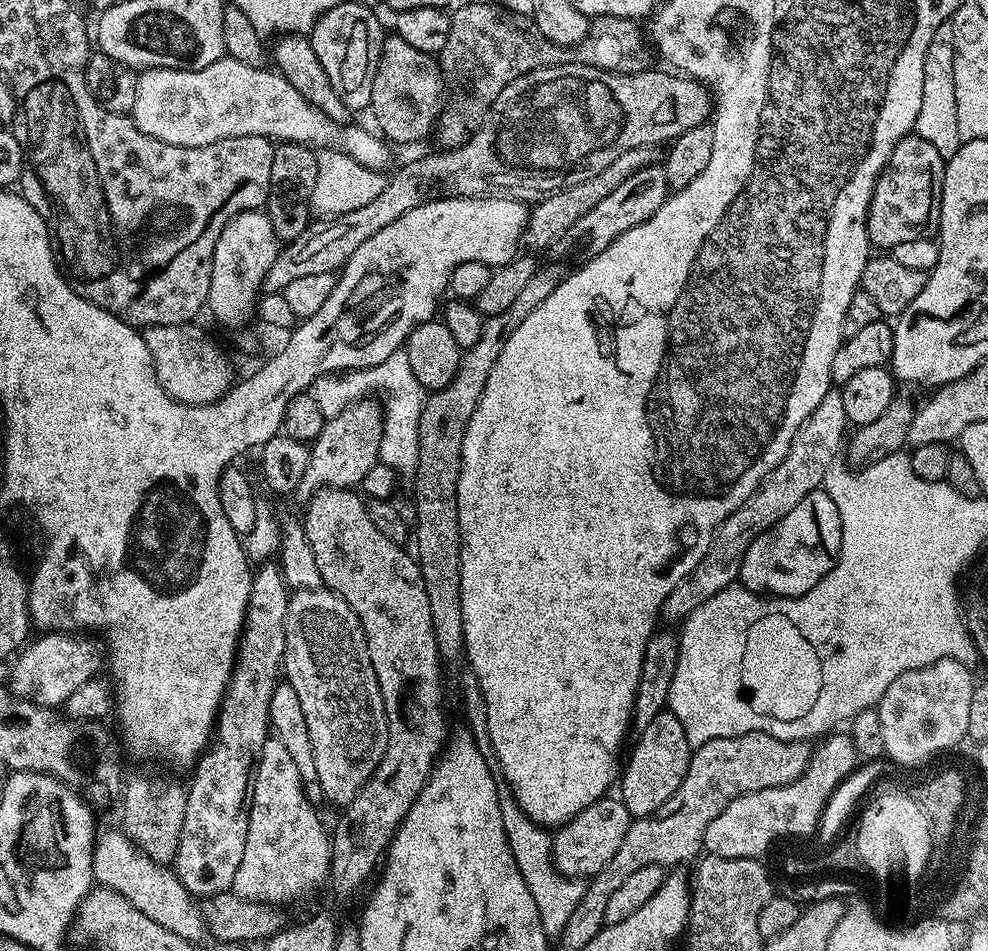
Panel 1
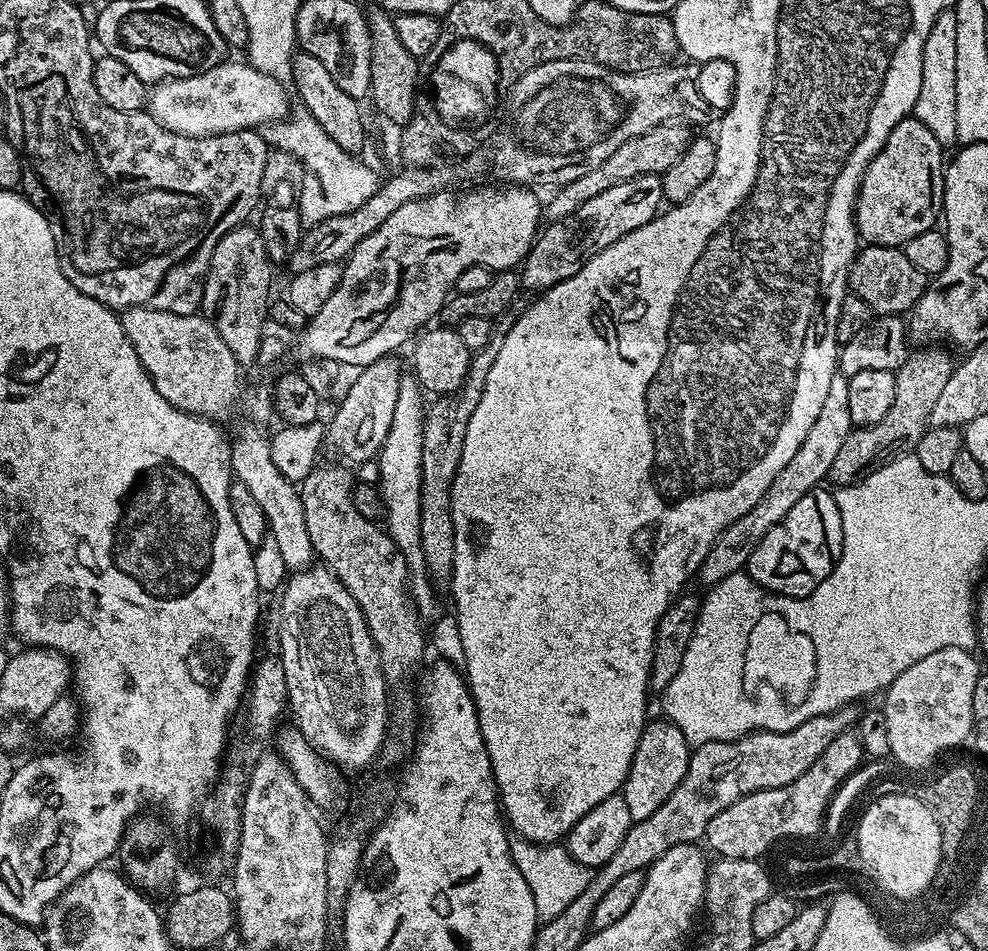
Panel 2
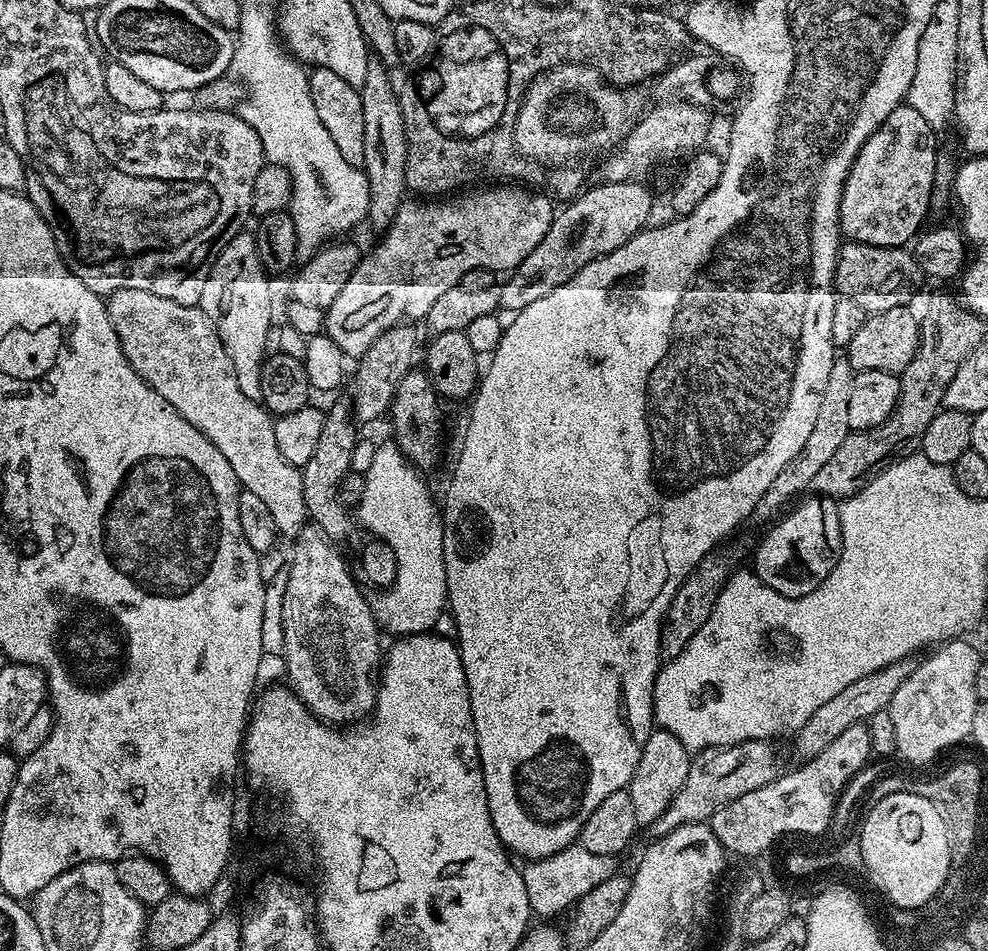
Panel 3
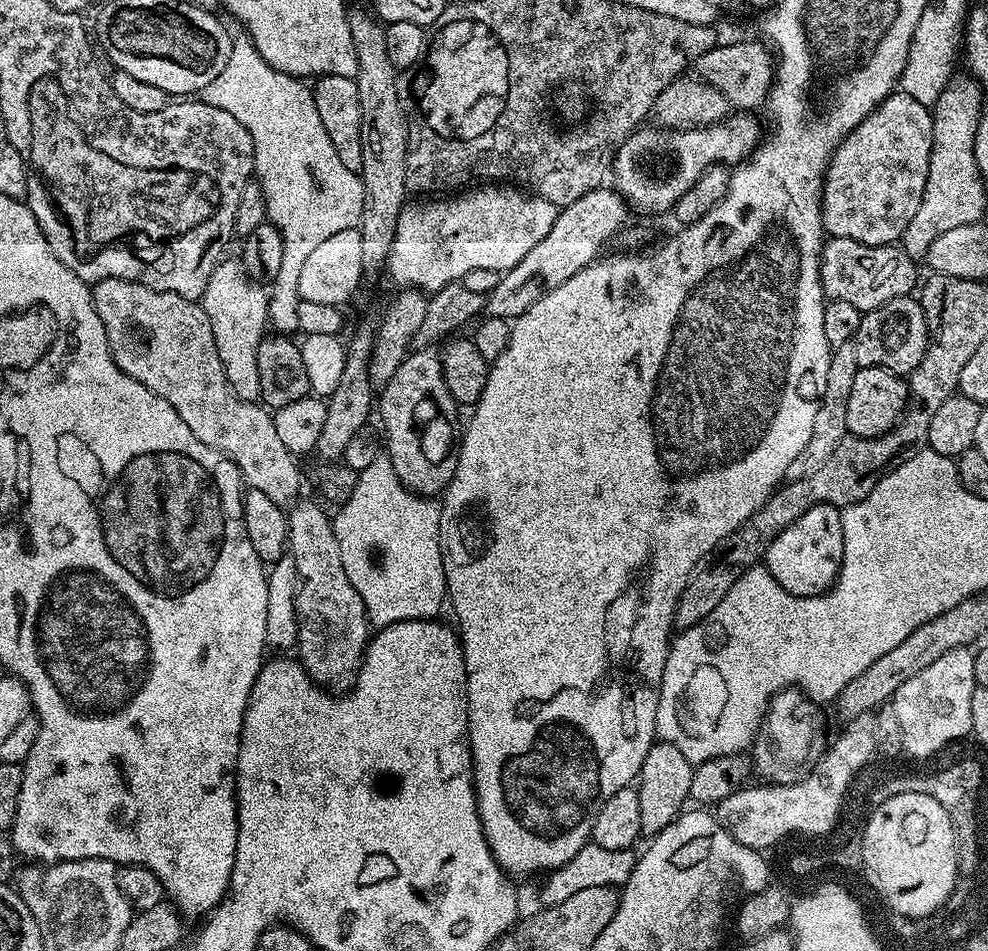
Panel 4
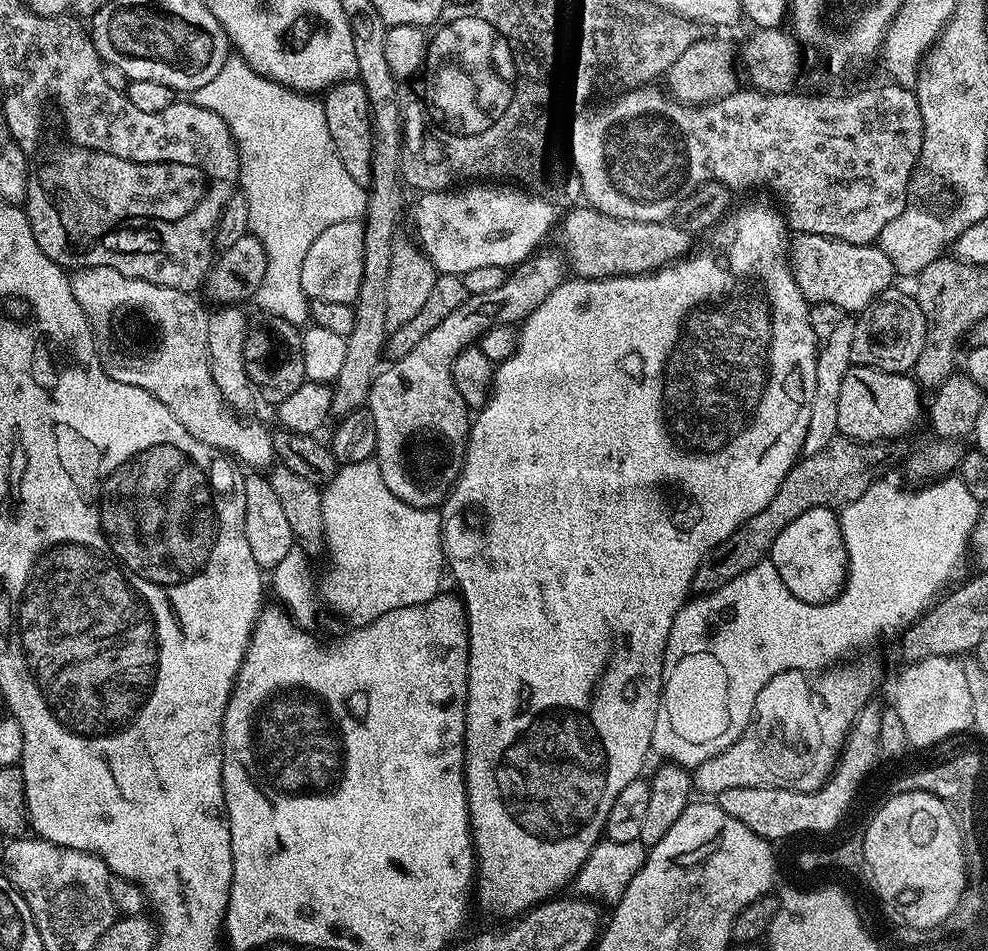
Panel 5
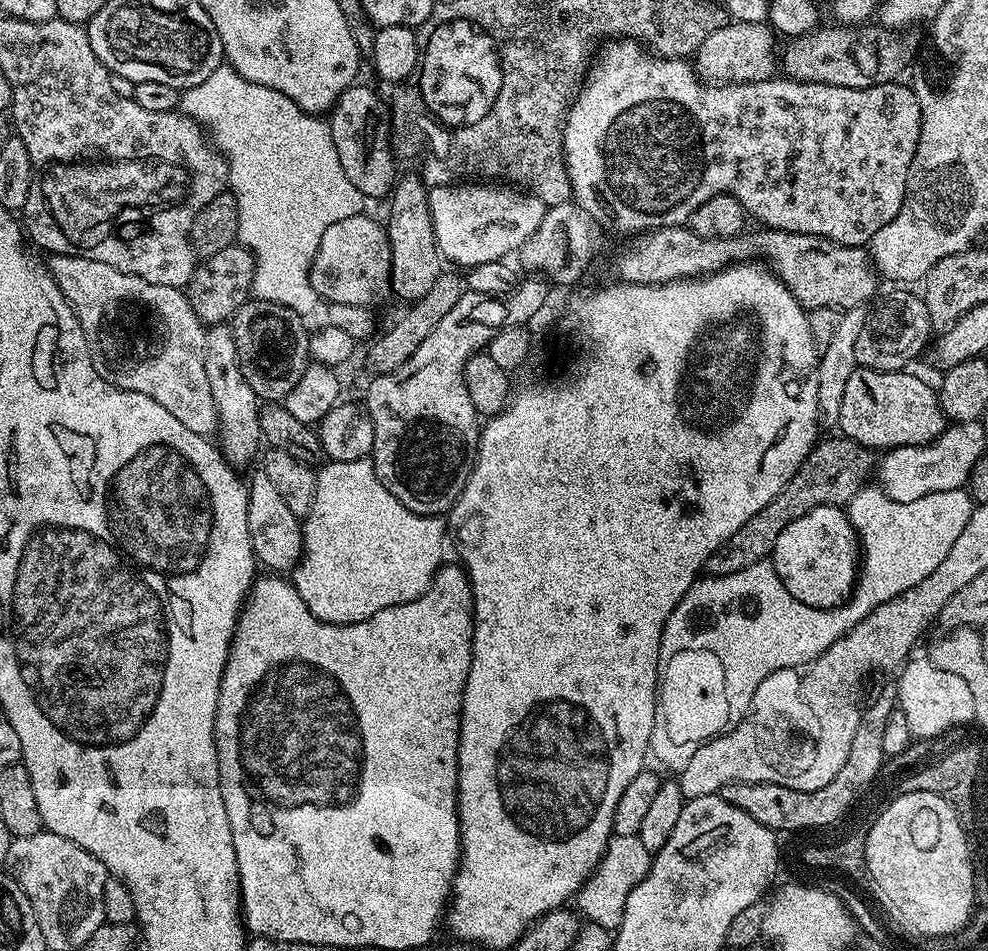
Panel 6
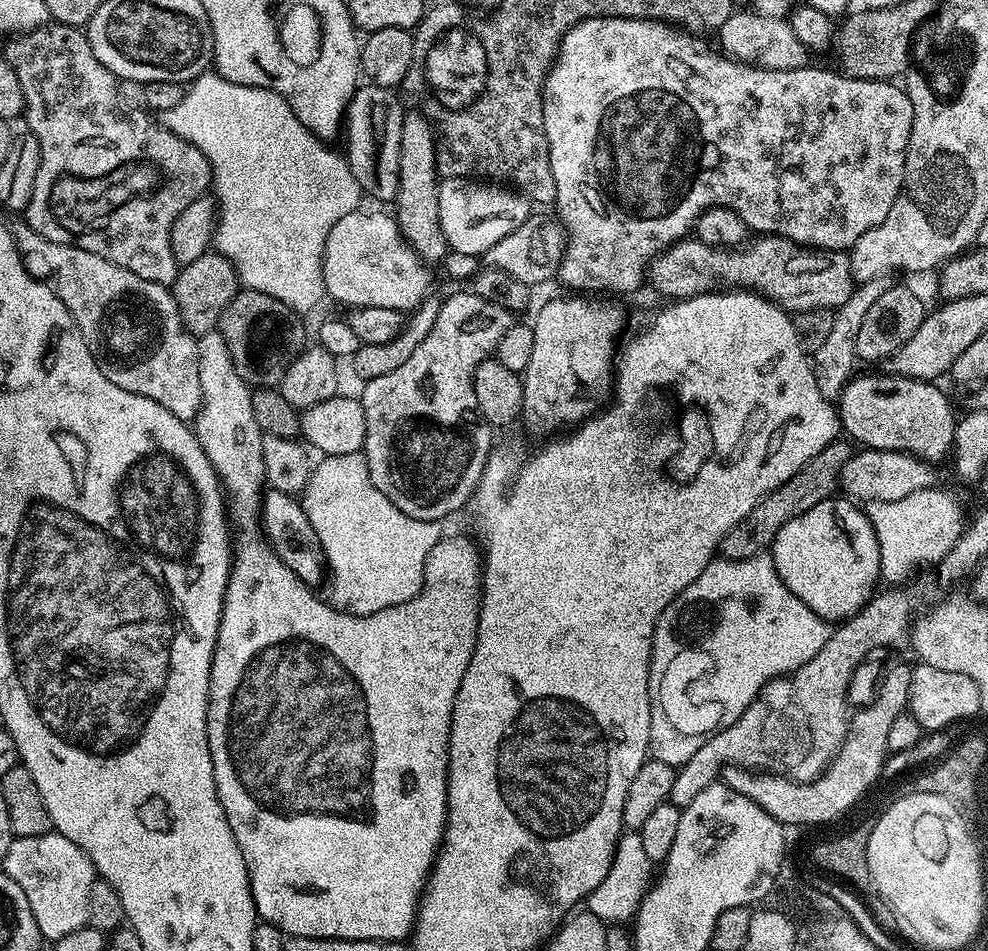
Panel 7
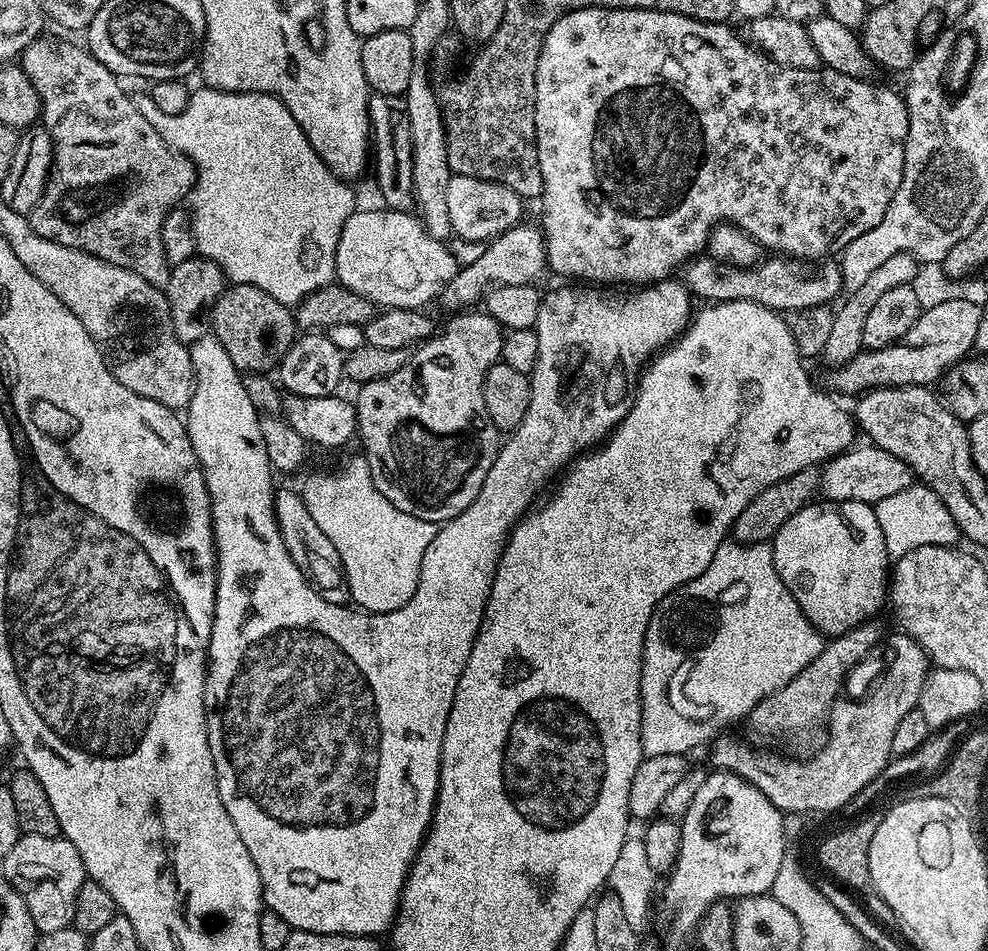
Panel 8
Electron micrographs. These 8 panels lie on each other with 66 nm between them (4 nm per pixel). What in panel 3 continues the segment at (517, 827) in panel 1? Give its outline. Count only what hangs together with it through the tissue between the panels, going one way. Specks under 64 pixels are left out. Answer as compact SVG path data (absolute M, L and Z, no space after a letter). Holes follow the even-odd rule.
M578 842L553 856L527 861L522 871L526 882L526 898L532 907L533 917L556 918L552 916L559 912L567 913L583 896L590 894L590 890L594 890L598 882L617 875L616 863L617 857L590 854L590 850L586 850Z

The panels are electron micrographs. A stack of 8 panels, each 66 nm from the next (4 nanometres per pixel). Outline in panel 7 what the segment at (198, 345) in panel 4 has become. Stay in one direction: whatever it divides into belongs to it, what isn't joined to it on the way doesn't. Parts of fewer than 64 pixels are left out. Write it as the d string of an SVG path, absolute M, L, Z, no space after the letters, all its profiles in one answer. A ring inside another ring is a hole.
M13 219L10 227L24 269L34 279L44 281L70 310L102 374L114 386L166 406L174 418L195 421L202 402L198 340L184 328L171 291L158 282L138 278L138 274L106 258L98 258L98 254L90 254L90 250L50 242L23 219Z

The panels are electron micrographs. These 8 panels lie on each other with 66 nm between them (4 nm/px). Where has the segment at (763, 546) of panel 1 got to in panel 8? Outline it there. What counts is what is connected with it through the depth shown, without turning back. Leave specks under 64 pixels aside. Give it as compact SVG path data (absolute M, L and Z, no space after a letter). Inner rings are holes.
M841 500L820 503L813 502L798 510L794 518L778 529L770 547L778 578L782 578L790 594L794 594L802 614L806 614L821 636L831 638L841 636L860 624L867 624L879 614L890 592L890 557L873 505Z

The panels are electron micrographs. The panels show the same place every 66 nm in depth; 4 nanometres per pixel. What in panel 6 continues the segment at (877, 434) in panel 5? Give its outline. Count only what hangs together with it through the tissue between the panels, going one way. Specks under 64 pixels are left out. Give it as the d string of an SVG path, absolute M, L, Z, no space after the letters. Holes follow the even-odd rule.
M856 367L854 374L846 378L846 390L842 390L842 410L840 411L839 431L854 442L869 450L887 450L902 446L929 444L944 433L946 421L935 387L932 388L912 370L902 372L879 372L869 368Z

